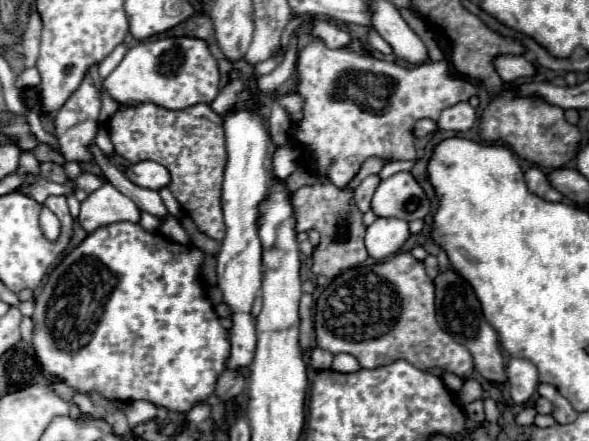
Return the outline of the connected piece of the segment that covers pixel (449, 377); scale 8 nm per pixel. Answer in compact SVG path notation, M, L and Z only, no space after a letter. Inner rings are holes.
M442 374L442 382L444 382L444 386L446 386L452 394L460 392L460 388L462 388L462 384L464 384L464 380L462 380L460 376L456 376L456 374Z

